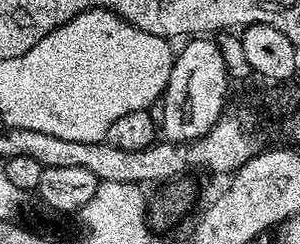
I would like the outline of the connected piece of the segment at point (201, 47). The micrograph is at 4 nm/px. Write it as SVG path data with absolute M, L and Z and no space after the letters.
M191 37L174 56L169 81L163 91L161 135L168 143L189 143L209 133L223 116L229 78L218 42L211 37Z

